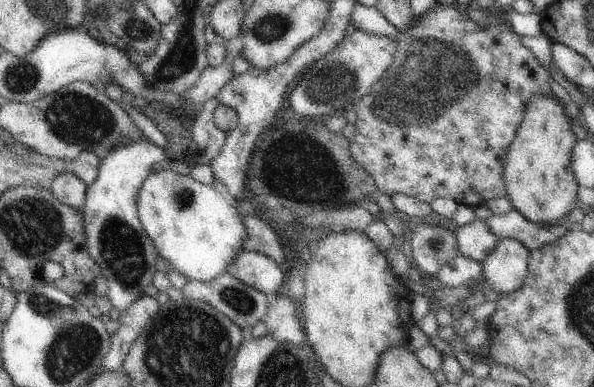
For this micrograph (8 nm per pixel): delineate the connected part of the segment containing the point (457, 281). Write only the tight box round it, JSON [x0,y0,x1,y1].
[437,253,483,288]

